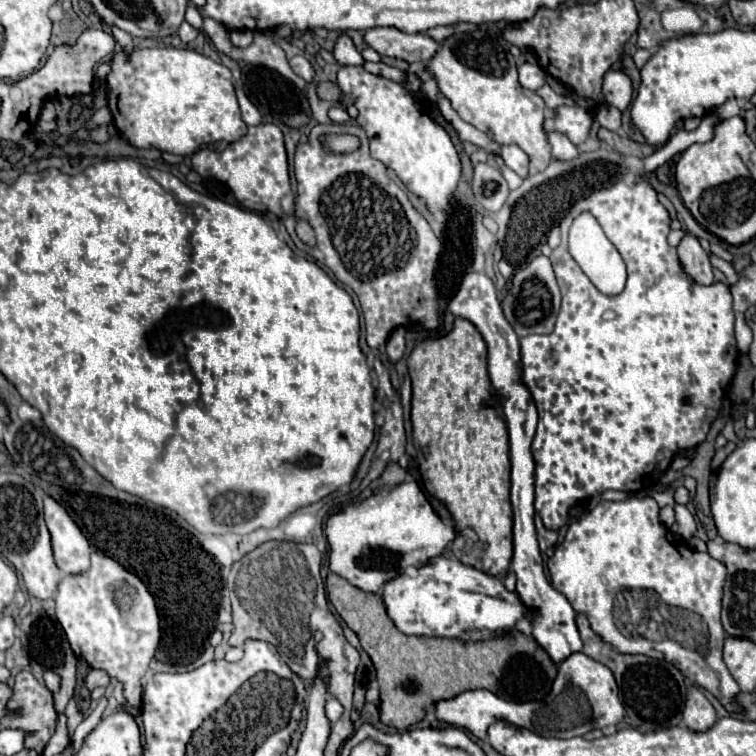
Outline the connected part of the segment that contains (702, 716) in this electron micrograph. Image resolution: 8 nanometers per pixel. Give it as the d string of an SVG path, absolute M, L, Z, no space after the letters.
M691 687L689 689L689 699L685 703L685 711L683 711L683 723L687 729L691 731L697 731L697 733L703 733L707 731L709 727L713 727L715 723L715 709L713 705L707 701L707 697Z

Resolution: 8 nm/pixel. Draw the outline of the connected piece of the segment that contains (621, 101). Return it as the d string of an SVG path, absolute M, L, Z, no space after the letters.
M611 69L607 71L607 75L603 77L603 101L609 107L617 107L619 111L623 111L633 97L633 87L629 77L621 71L621 69Z

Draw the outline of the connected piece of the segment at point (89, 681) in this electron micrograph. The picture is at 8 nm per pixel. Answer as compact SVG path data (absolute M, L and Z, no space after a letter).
M93 669L93 671L89 671L89 675L87 675L87 679L85 679L85 685L87 685L87 689L91 691L91 689L95 689L95 687L107 687L109 681L111 681L111 677L109 677L105 671Z

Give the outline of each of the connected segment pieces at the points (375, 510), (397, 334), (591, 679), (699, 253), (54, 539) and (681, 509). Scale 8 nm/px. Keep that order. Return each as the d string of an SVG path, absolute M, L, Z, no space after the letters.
M409 479L391 489L385 497L373 493L359 503L345 505L331 513L325 523L325 535L331 547L329 569L355 587L377 593L385 581L415 571L427 563L429 557L441 555L455 539L455 529L435 515L419 485Z
M399 327L387 341L387 357L391 363L397 363L405 353L405 329Z
M573 653L559 665L559 677L553 685L553 705L551 703L511 703L491 691L465 691L449 701L437 703L437 719L451 723L459 729L471 731L479 739L487 739L487 729L495 721L505 721L523 729L529 729L541 737L575 737L585 735L591 729L603 729L607 725L617 725L625 711L619 701L619 689L609 667L589 659L585 653Z
M685 235L677 247L679 251L679 263L683 271L701 285L711 285L713 283L713 267L709 263L709 255L703 251L699 245L697 237Z
M45 497L45 523L51 533L51 545L57 567L65 575L77 575L89 569L91 547L81 529L67 511L51 497Z
M675 505L675 513L677 513L677 521L673 523L671 531L677 533L681 539L689 541L689 539L693 537L693 533L695 533L695 527L697 527L697 525L695 525L695 519L693 519L693 515L687 511L685 505Z

